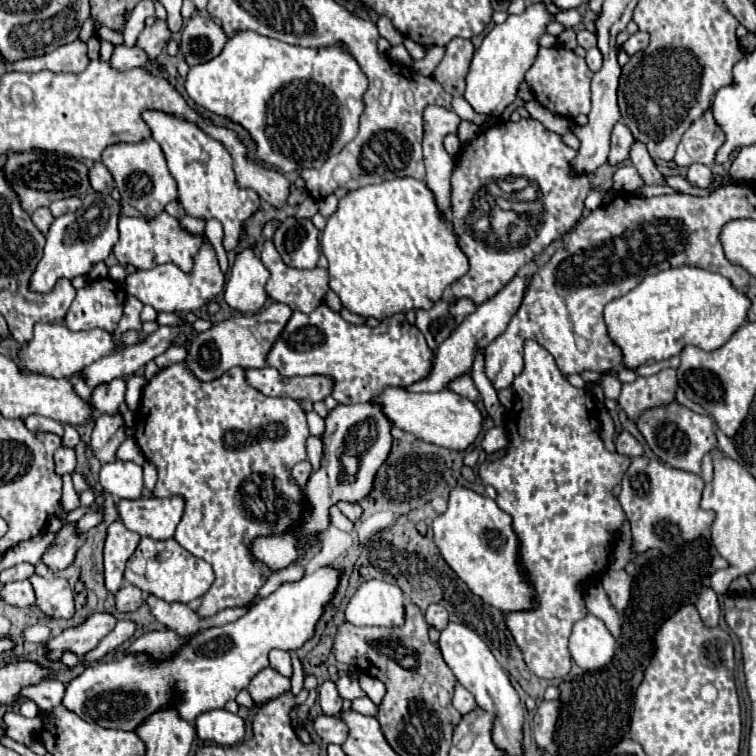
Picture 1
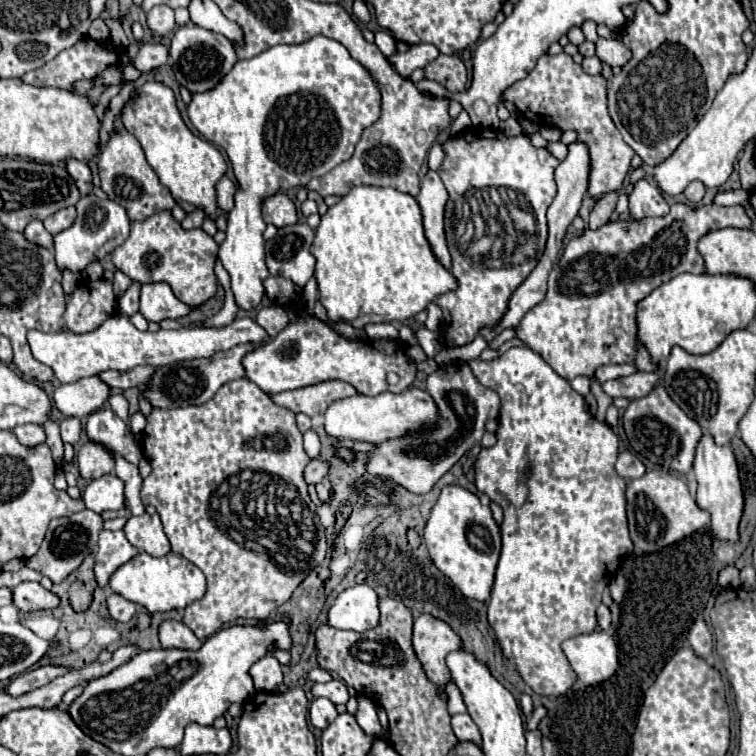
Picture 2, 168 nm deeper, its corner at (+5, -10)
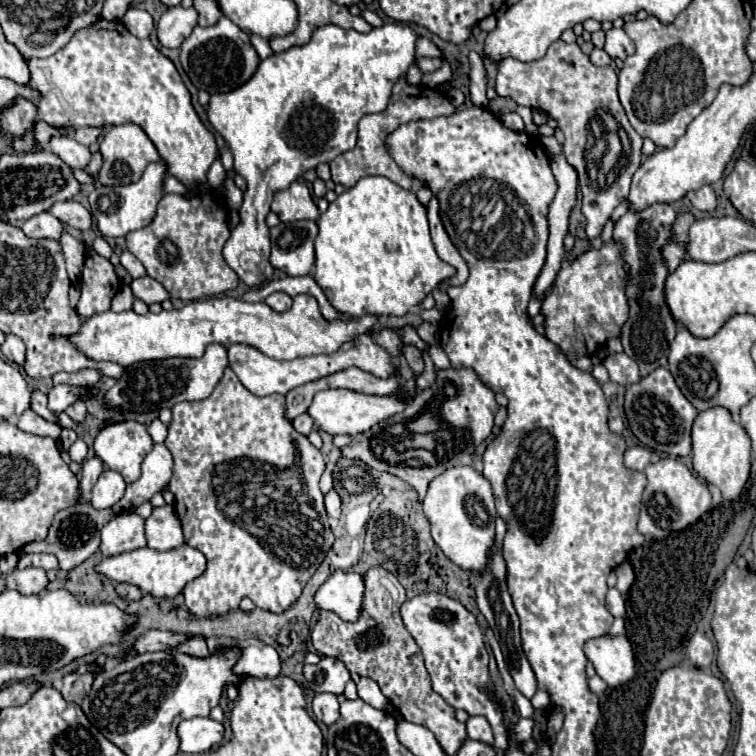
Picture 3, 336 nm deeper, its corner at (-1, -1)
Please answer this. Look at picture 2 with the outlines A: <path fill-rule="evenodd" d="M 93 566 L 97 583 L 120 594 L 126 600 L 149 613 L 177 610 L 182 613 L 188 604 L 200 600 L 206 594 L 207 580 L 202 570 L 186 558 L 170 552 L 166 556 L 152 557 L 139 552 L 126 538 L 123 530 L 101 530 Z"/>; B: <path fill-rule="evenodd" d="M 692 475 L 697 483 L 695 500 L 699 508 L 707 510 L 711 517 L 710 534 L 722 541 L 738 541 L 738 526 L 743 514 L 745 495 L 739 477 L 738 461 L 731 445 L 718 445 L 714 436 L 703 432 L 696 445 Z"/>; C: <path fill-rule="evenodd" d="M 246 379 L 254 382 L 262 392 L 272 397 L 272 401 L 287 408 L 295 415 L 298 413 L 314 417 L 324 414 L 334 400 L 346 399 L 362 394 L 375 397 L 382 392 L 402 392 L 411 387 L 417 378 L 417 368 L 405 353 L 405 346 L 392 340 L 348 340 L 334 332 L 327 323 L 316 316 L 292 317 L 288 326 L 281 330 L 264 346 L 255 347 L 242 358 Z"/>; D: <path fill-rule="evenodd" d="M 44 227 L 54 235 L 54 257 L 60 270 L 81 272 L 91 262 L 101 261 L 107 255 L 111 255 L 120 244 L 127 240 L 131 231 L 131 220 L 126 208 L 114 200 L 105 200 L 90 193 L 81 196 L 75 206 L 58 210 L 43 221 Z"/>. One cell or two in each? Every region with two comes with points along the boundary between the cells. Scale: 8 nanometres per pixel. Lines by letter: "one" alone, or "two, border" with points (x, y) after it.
A: two, border (139, 553), (136, 553), (122, 563), (109, 576), (107, 587)
B: one
C: two, border (359, 393), (346, 381), (327, 379), (311, 385), (273, 393), (270, 396)
D: two, border (75, 206), (76, 216), (73, 223), (54, 235)

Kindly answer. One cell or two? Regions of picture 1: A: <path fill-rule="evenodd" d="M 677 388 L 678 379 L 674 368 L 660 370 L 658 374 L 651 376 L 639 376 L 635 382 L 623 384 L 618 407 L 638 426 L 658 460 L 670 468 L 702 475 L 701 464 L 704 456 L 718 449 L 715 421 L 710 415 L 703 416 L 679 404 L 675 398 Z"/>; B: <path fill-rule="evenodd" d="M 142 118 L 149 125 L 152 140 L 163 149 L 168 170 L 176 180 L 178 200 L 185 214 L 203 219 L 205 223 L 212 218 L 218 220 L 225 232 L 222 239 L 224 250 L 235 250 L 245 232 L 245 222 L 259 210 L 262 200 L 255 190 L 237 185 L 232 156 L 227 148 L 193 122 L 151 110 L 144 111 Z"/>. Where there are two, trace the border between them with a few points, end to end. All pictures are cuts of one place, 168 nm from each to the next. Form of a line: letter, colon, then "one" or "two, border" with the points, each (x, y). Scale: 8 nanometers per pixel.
A: two, border (675, 401), (667, 405), (652, 407), (637, 421), (637, 425)
B: one

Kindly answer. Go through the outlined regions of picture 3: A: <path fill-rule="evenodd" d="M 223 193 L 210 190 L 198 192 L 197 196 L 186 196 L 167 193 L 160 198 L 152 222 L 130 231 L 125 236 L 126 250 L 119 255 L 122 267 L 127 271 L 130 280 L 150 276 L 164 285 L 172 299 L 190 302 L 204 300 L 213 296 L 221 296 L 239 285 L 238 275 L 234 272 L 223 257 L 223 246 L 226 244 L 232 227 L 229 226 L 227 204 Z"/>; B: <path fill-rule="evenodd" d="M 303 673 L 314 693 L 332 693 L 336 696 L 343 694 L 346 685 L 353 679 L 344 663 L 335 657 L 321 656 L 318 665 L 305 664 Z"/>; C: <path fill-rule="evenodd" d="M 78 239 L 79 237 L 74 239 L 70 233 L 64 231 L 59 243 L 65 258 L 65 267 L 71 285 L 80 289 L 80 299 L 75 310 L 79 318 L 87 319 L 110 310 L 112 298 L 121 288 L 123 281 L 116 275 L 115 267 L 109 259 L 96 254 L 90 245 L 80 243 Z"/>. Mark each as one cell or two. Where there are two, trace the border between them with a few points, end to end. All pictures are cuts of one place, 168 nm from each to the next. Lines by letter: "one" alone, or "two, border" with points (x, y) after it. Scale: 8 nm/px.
A: two, border (126, 250), (144, 267), (147, 275)
B: one
C: two, border (85, 244), (85, 259), (81, 270), (80, 286)

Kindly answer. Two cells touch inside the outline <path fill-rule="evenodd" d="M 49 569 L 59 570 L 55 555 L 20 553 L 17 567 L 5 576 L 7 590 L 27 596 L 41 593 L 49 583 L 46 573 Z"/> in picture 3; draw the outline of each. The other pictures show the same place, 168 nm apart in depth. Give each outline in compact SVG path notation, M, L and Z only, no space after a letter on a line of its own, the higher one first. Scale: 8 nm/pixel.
M20 553L19 560L16 569L26 569L26 567L39 567L46 571L59 570L59 563L57 557L52 554L40 553L40 554L28 554Z
M39 567L14 568L5 578L7 590L27 596L41 593L49 583L46 570Z

